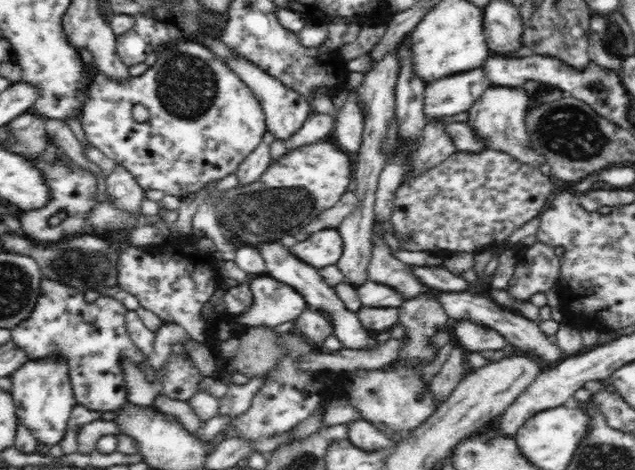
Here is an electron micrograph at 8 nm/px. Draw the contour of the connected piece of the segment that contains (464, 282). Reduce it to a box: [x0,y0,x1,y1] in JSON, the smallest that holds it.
[413,266,470,292]

